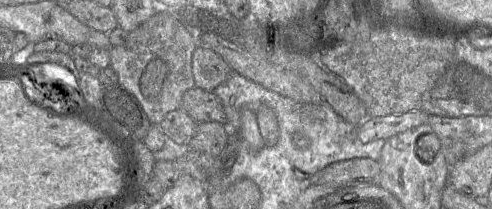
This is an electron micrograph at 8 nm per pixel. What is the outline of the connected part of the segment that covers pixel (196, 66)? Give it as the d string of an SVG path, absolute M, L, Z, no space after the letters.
M198 45L195 49L192 56L192 73L196 87L213 92L230 77L232 71L222 56L212 48Z

